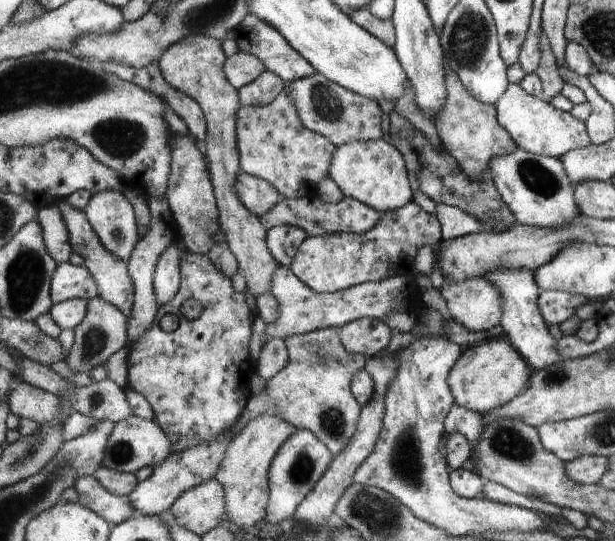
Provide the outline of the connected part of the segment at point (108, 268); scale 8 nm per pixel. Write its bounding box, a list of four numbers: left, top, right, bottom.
[58,200,135,318]

